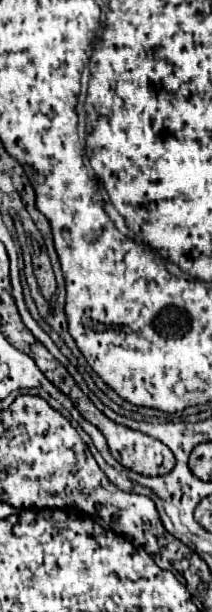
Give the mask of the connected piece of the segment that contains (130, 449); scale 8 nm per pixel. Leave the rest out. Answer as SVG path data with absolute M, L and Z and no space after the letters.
M80 390L80 400L76 402L76 406L80 408L78 412L106 436L106 442L108 442L108 446L110 446L112 456L114 456L122 466L126 466L126 468L130 468L130 470L134 470L134 472L138 472L138 474L144 474L144 476L164 476L164 474L168 474L168 472L174 468L174 454L170 452L170 448L168 448L166 444L162 444L162 442L150 438L148 434L142 434L142 432L138 432L138 430L132 430L132 428L126 428L126 426L120 426L120 424L108 420L108 418L88 400L88 396L82 394L82 390Z

